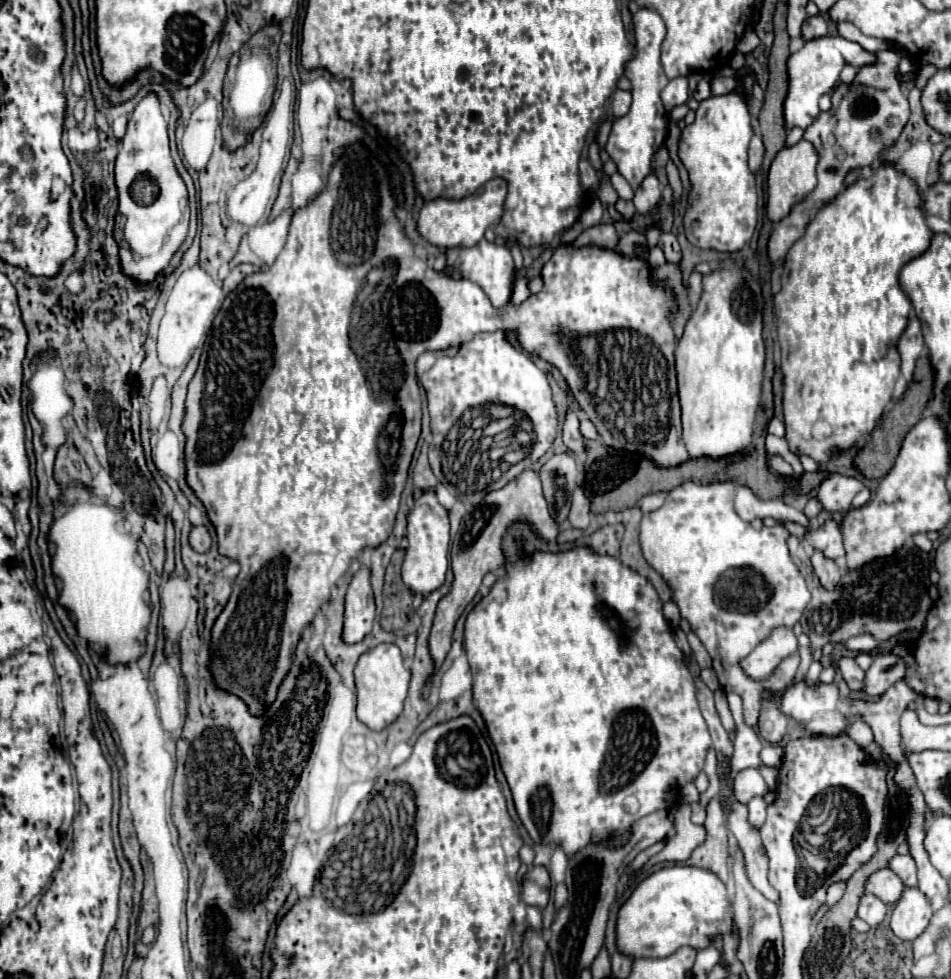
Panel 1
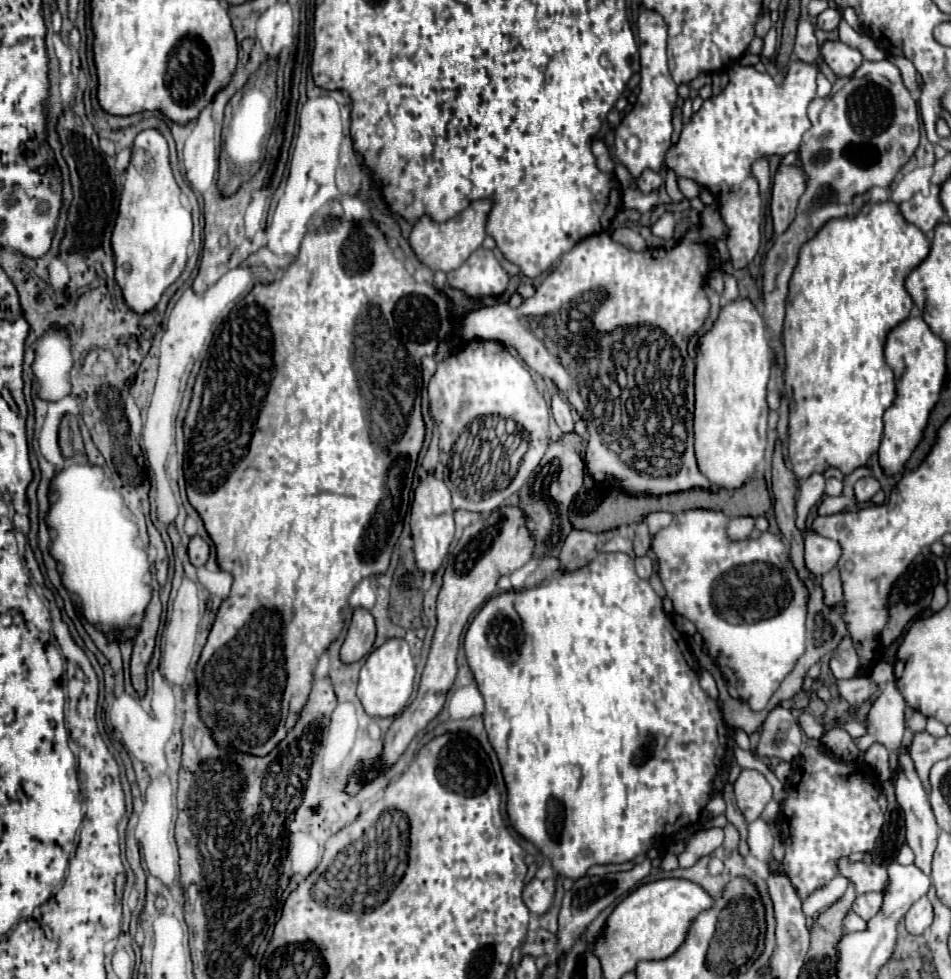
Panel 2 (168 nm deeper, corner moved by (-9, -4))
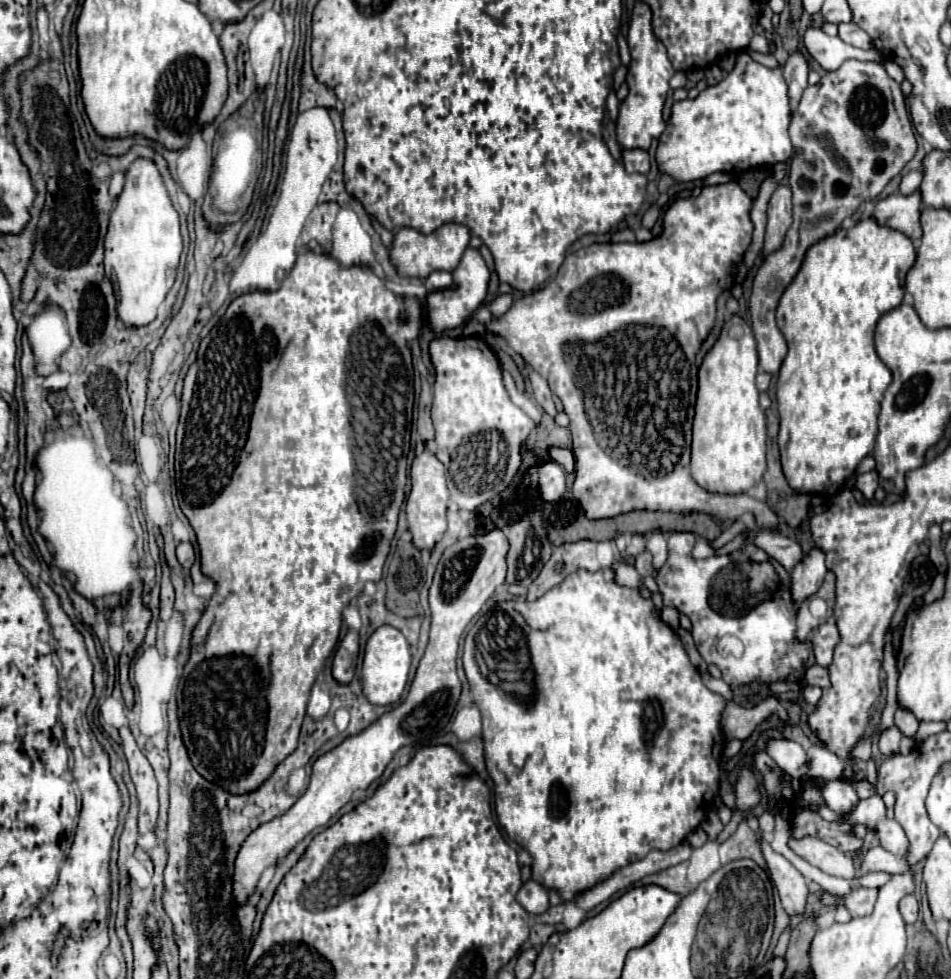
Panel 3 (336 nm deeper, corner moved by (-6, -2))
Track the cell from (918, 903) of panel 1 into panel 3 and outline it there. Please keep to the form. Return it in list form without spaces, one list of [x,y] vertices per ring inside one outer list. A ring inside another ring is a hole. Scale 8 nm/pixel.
[[[908,894],[906,898],[902,898],[898,908],[900,908],[900,914],[906,924],[914,924],[918,920],[918,900],[914,894]]]

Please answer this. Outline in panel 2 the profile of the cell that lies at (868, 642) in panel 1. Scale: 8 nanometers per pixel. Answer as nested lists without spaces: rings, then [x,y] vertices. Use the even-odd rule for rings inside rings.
[[[849,636],[843,638],[839,648],[835,650],[829,666],[831,666],[831,672],[835,674],[835,678],[839,678],[839,680],[857,678],[861,664],[859,664],[859,654],[853,648],[853,640]]]

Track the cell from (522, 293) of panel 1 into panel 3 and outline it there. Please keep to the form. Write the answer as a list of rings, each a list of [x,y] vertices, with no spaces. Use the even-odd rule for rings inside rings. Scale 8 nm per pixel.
[[[500,294],[500,296],[496,296],[496,298],[488,304],[488,310],[490,310],[492,318],[500,318],[502,314],[508,312],[510,304],[512,304],[512,296],[510,296],[510,294]]]

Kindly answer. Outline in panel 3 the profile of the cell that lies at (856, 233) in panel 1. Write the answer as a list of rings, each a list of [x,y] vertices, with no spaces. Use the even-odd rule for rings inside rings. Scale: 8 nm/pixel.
[[[868,218],[850,230],[838,230],[814,244],[806,252],[800,272],[782,294],[776,320],[788,342],[788,354],[782,360],[776,382],[780,414],[778,448],[782,472],[794,492],[816,494],[822,498],[840,494],[862,458],[872,452],[878,434],[880,402],[884,390],[892,382],[890,370],[876,356],[874,328],[884,312],[902,302],[904,278],[914,260],[916,250],[904,234]]]

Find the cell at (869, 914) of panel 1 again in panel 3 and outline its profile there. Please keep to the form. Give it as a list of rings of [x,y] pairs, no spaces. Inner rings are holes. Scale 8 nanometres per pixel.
[[[856,888],[844,898],[844,906],[854,918],[868,916],[876,904],[876,896],[878,888]]]

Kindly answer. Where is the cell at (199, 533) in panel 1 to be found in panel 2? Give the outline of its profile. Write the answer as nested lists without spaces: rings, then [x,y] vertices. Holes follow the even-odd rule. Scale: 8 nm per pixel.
[[[193,536],[191,542],[189,542],[189,560],[191,560],[191,564],[197,566],[197,568],[205,566],[209,554],[211,554],[209,544],[201,536]]]

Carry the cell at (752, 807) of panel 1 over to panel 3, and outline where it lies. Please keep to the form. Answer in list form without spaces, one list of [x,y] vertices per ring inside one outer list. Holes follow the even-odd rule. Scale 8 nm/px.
[[[762,840],[762,850],[764,850],[764,858],[766,864],[770,868],[772,880],[778,888],[782,906],[786,910],[788,916],[798,916],[806,912],[806,898],[810,896],[808,892],[808,884],[806,878],[780,854],[776,854],[768,840]]]

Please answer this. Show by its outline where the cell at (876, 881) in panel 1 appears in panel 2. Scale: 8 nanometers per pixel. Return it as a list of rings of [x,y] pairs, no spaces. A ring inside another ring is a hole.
[[[843,858],[839,862],[839,870],[841,870],[841,876],[847,876],[855,884],[857,894],[865,894],[865,892],[881,892],[883,894],[885,888],[889,886],[885,866],[863,864],[863,862],[851,864],[847,858]]]

